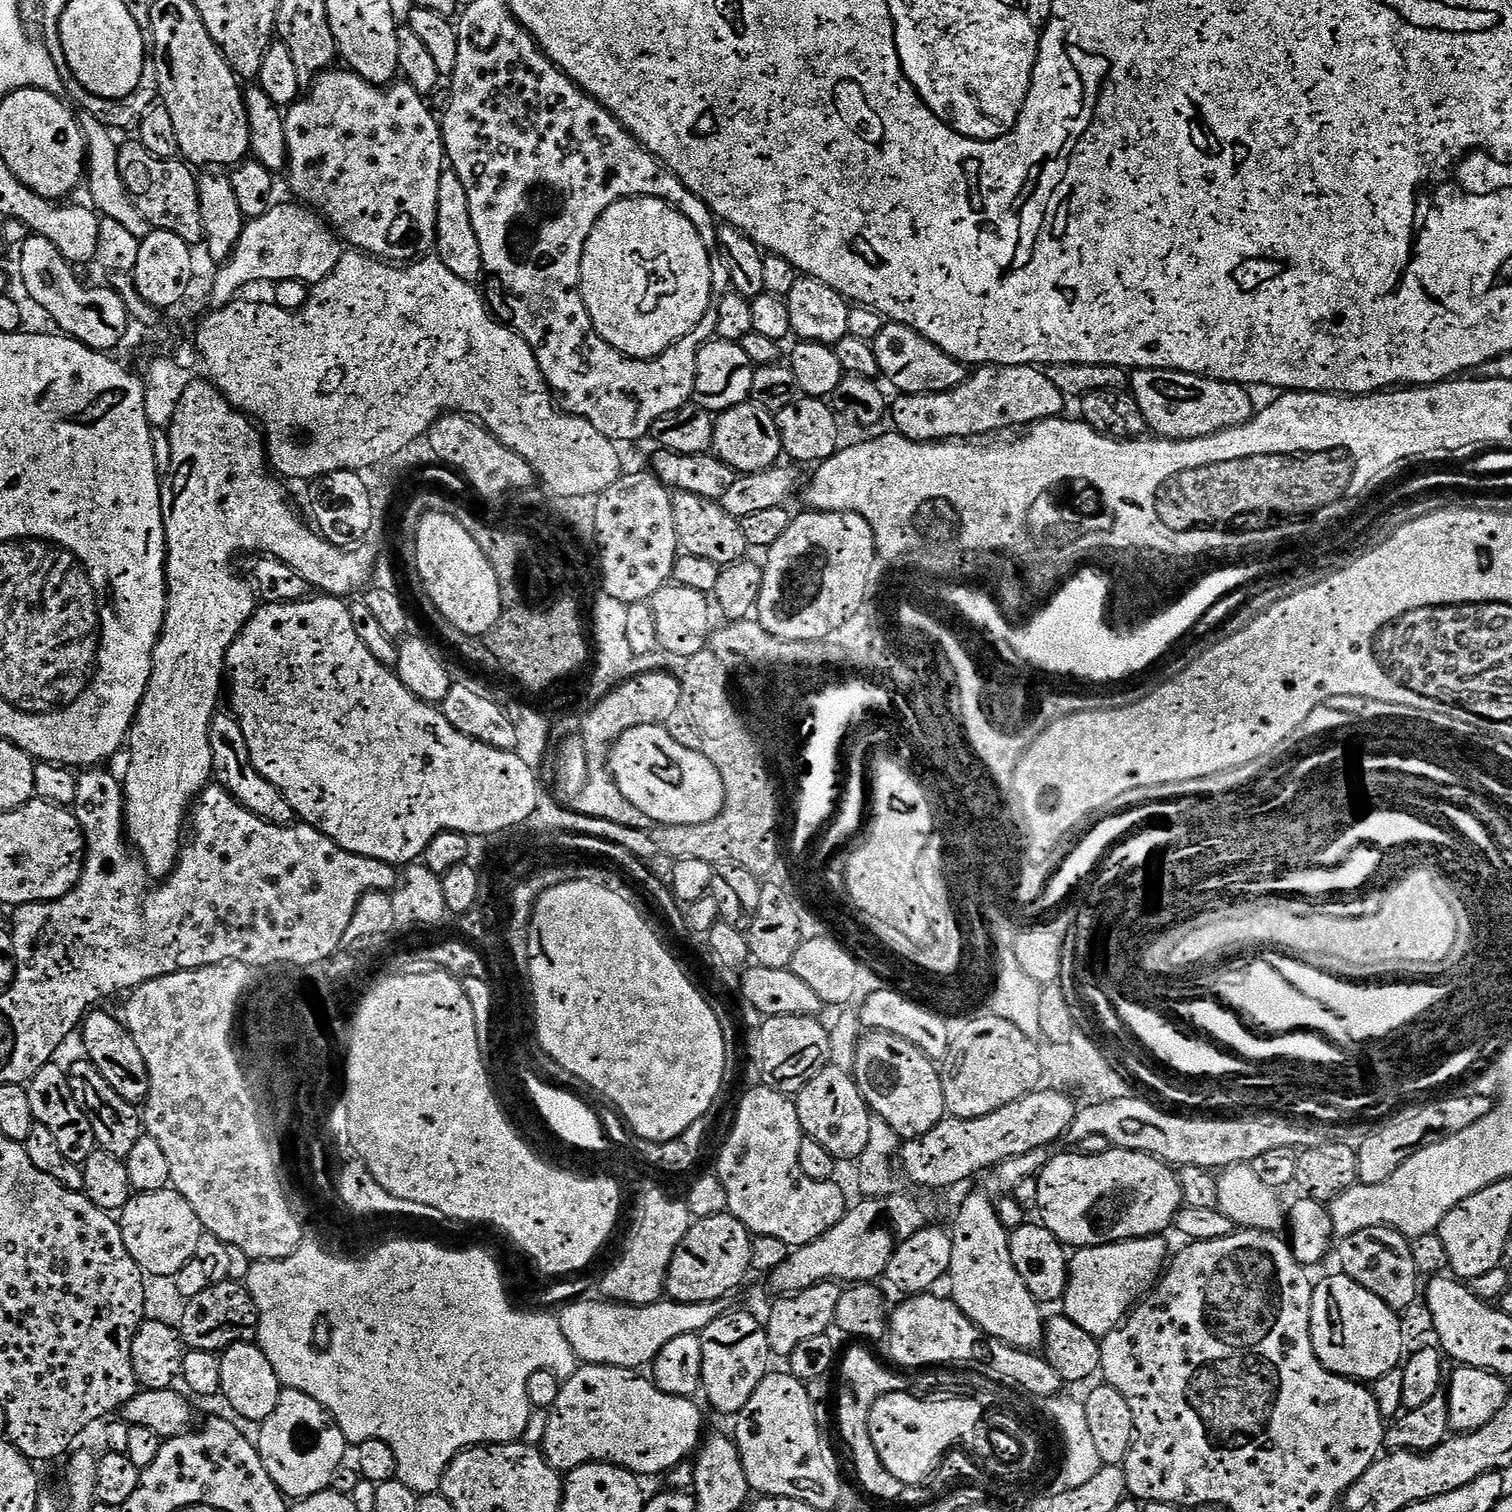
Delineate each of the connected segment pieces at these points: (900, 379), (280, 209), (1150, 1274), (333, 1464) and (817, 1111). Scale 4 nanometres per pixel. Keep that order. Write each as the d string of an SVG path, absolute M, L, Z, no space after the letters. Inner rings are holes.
M885 323L882 334L872 344L874 354L878 358L880 376L888 379L897 389L897 393L905 396L933 396L949 392L962 386L970 375L969 365L955 360L946 350L934 346L930 338L918 334L905 324Z
M300 202L277 203L266 214L249 219L244 226L237 249L219 265L216 280L210 284L212 304L231 304L247 284L255 280L303 280L315 286L338 266L342 255L342 240L323 216Z
M1163 1235L1117 1244L1103 1244L1079 1249L1071 1257L1068 1291L1062 1301L1063 1315L1073 1320L1088 1334L1103 1338L1119 1328L1132 1309L1156 1287L1170 1260Z
M284 1388L280 1394L279 1406L259 1428L260 1457L270 1478L285 1497L299 1502L307 1496L331 1489L334 1474L345 1463L344 1455L350 1451L350 1445L332 1415L318 1402L314 1402L310 1394Z
M829 1066L823 1068L803 1090L795 1093L796 1109L800 1119L800 1127L805 1133L822 1142L830 1154L841 1161L859 1158L862 1150L870 1142L870 1122L874 1115L864 1095L856 1085L856 1077L844 1068Z

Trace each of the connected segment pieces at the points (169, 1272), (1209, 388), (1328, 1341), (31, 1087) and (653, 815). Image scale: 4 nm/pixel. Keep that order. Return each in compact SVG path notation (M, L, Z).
M171 1186L157 1192L142 1192L133 1195L132 1201L124 1207L123 1212L119 1213L118 1223L130 1254L140 1263L148 1276L176 1277L184 1266L196 1259L198 1244L205 1234L204 1223L194 1212L194 1206L190 1206L190 1202L183 1194Z
M1138 368L1131 373L1130 391L1135 396L1138 406L1142 406L1142 414L1146 418L1149 429L1157 437L1165 440L1193 440L1199 436L1213 436L1216 432L1225 432L1231 428L1236 428L1240 424L1247 423L1254 415L1254 407L1252 408L1252 400L1248 397L1249 389L1242 384L1227 384L1221 380L1207 380L1204 376L1195 376L1192 372L1174 372L1171 368Z
M1335 1275L1326 1277L1321 1284L1319 1281L1312 1290L1310 1334L1316 1356L1335 1376L1375 1382L1401 1367L1406 1356L1405 1326L1397 1309L1378 1298L1378 1294L1358 1286L1348 1276Z
M53 1062L38 1070L38 1074L27 1085L30 1108L33 1110L35 1123L54 1130L62 1154L66 1154L70 1162L83 1166L92 1157L93 1152L97 1151L96 1131L92 1125L93 1119L82 1103L73 1081L70 1076L68 1081L67 1074L59 1068L58 1064Z
M640 725L619 737L614 747L610 769L617 786L656 826L709 824L721 814L726 804L726 789L719 769L704 752L695 752L676 742L667 727Z

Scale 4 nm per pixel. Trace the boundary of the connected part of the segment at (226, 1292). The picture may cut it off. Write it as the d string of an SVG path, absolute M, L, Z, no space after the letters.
M211 1283L202 1294L187 1299L186 1314L182 1316L178 1327L189 1349L197 1348L220 1354L230 1346L247 1344L257 1339L260 1331L258 1306L254 1306L252 1295L243 1283L234 1283Z

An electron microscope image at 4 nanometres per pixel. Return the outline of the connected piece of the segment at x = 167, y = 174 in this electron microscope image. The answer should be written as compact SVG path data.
M133 140L123 141L118 154L118 170L124 177L127 195L153 229L178 234L189 246L205 243L197 173L192 173L195 171L183 159L154 156Z

